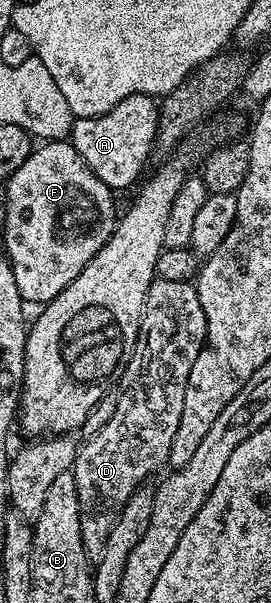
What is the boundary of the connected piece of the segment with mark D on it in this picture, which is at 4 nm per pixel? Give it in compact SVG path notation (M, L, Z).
M155 278L148 290L148 296L144 302L144 312L140 318L140 330L136 332L136 346L132 348L131 356L127 363L124 364L122 378L118 383L120 396L118 397L118 409L114 409L114 417L110 417L110 421L106 421L106 425L102 425L102 429L97 435L91 436L87 440L88 444L81 446L76 453L76 461L72 464L72 476L74 483L78 485L78 505L80 506L80 520L82 521L82 543L89 557L98 557L102 553L102 549L106 545L106 539L110 537L110 529L114 529L116 518L122 513L122 509L136 488L141 486L148 478L168 463L168 454L170 453L170 445L174 441L174 433L178 433L178 417L182 417L182 401L186 401L186 385L190 377L190 369L194 369L194 361L198 357L198 353L204 347L204 338L206 337L206 313L202 311L202 301L198 299L198 293L195 286L188 281L170 281L169 279Z

